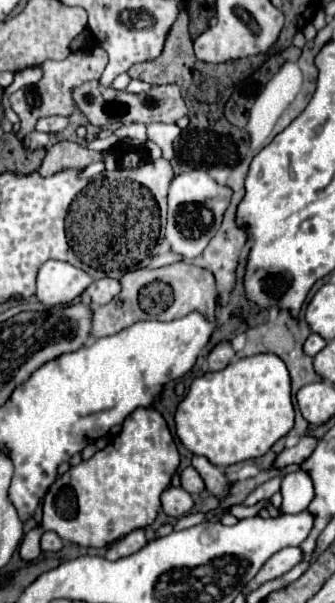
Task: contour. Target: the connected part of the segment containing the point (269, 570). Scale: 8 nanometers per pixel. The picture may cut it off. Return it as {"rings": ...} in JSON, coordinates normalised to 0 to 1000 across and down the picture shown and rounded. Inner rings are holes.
{"rings":[[[851,907],[839,914],[827,914],[791,937],[785,944],[767,950],[761,964],[755,964],[755,973],[773,973],[785,970],[791,964],[809,964],[845,950],[857,950],[869,940],[881,940],[887,934],[904,930],[904,914],[899,907]]]}

